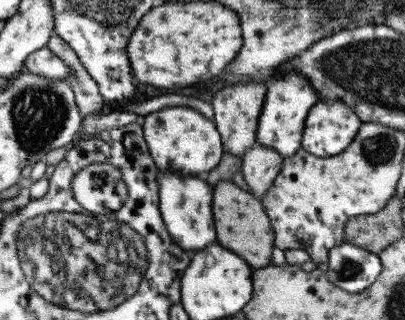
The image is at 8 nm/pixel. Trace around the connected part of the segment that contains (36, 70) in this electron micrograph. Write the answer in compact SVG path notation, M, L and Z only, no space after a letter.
M45 47L36 50L25 58L24 70L42 78L48 78L52 82L67 82L70 78L70 68L68 68L60 58L54 56Z

